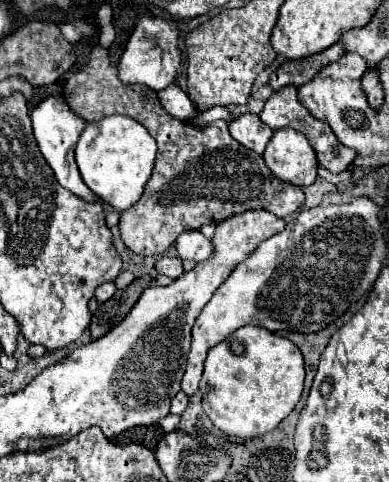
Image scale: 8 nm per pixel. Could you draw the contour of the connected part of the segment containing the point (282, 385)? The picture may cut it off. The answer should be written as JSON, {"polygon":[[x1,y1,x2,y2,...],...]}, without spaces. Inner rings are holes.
{"polygon":[[243,326,213,346,207,354,199,392,213,426,237,438,255,438,273,430,301,398,303,356,287,338,265,328]]}

